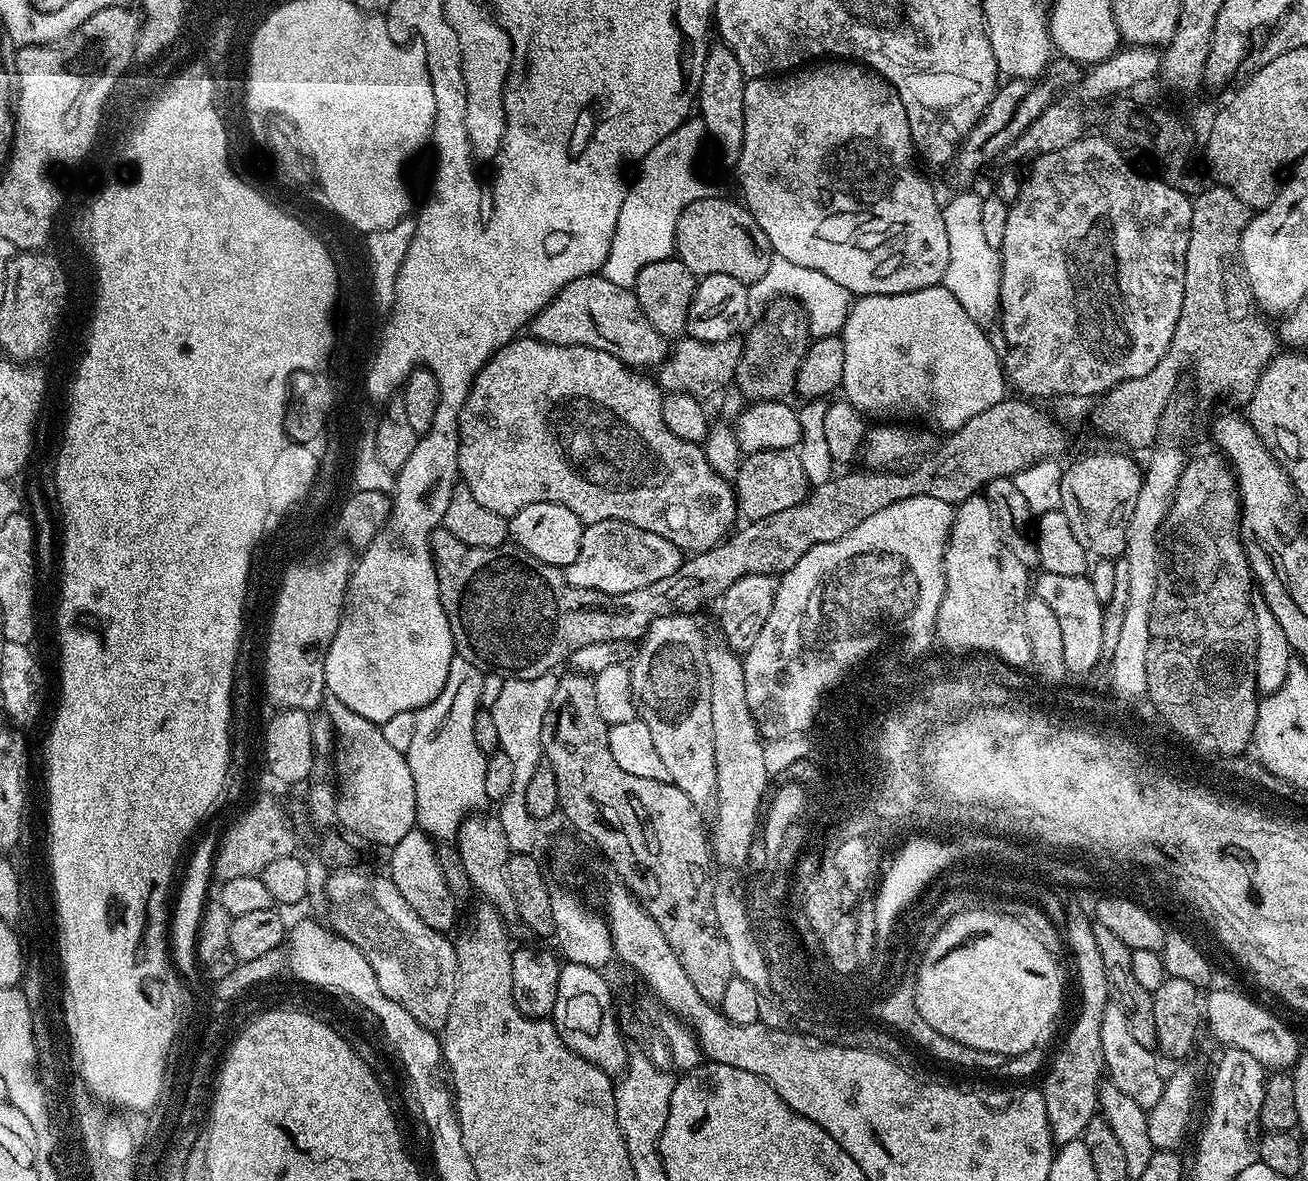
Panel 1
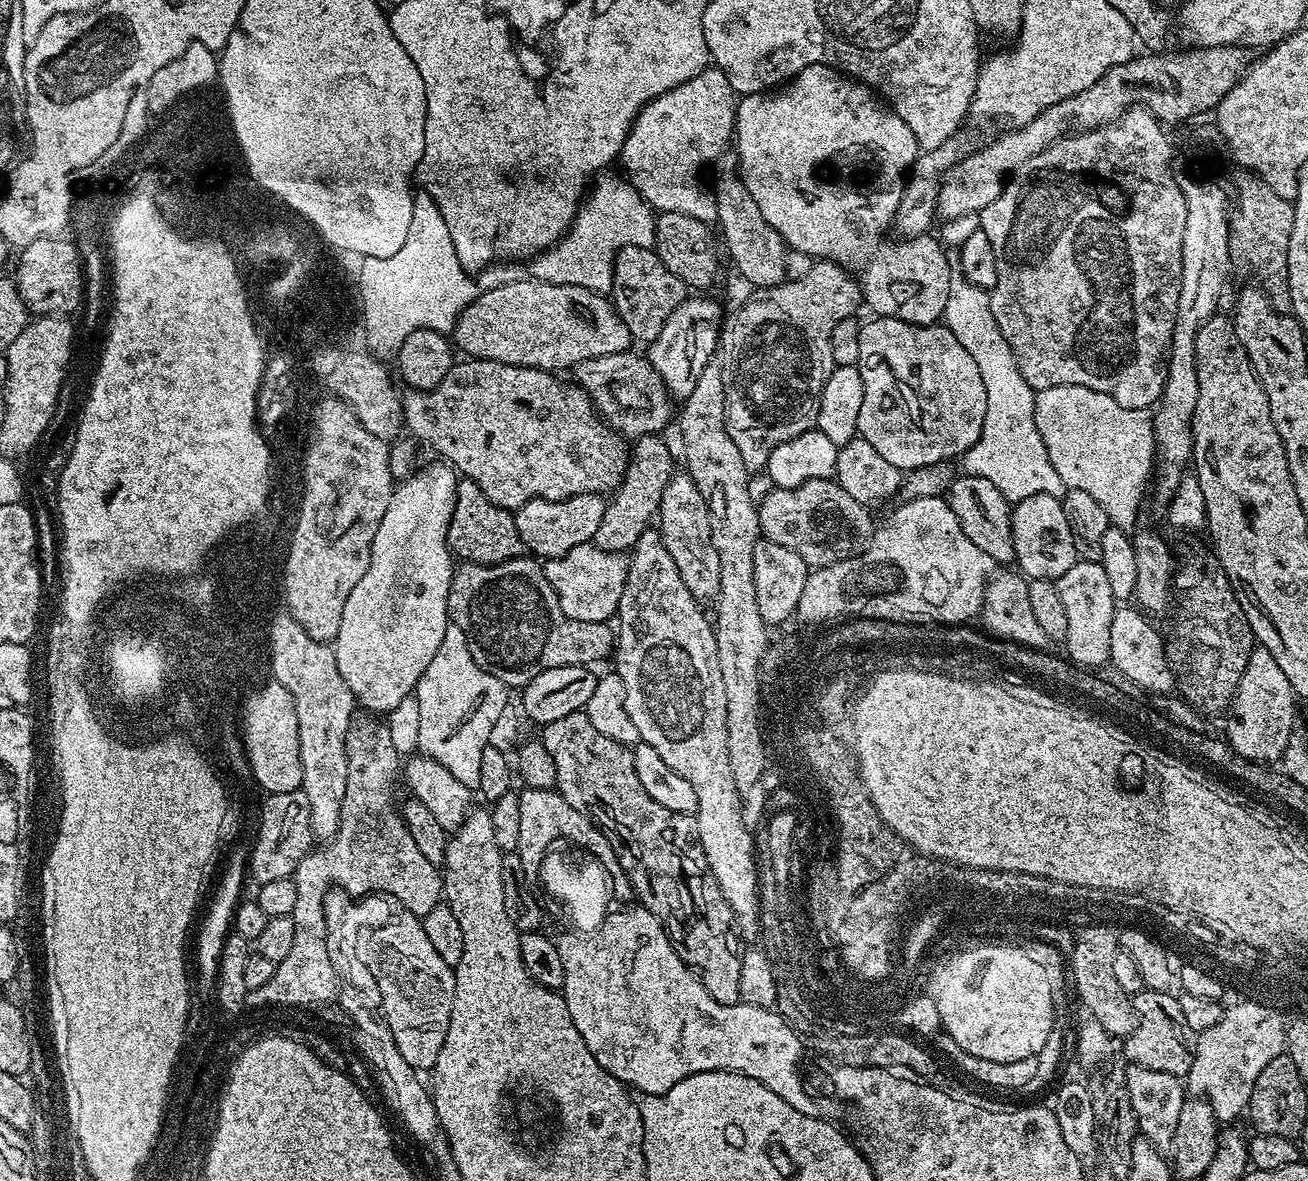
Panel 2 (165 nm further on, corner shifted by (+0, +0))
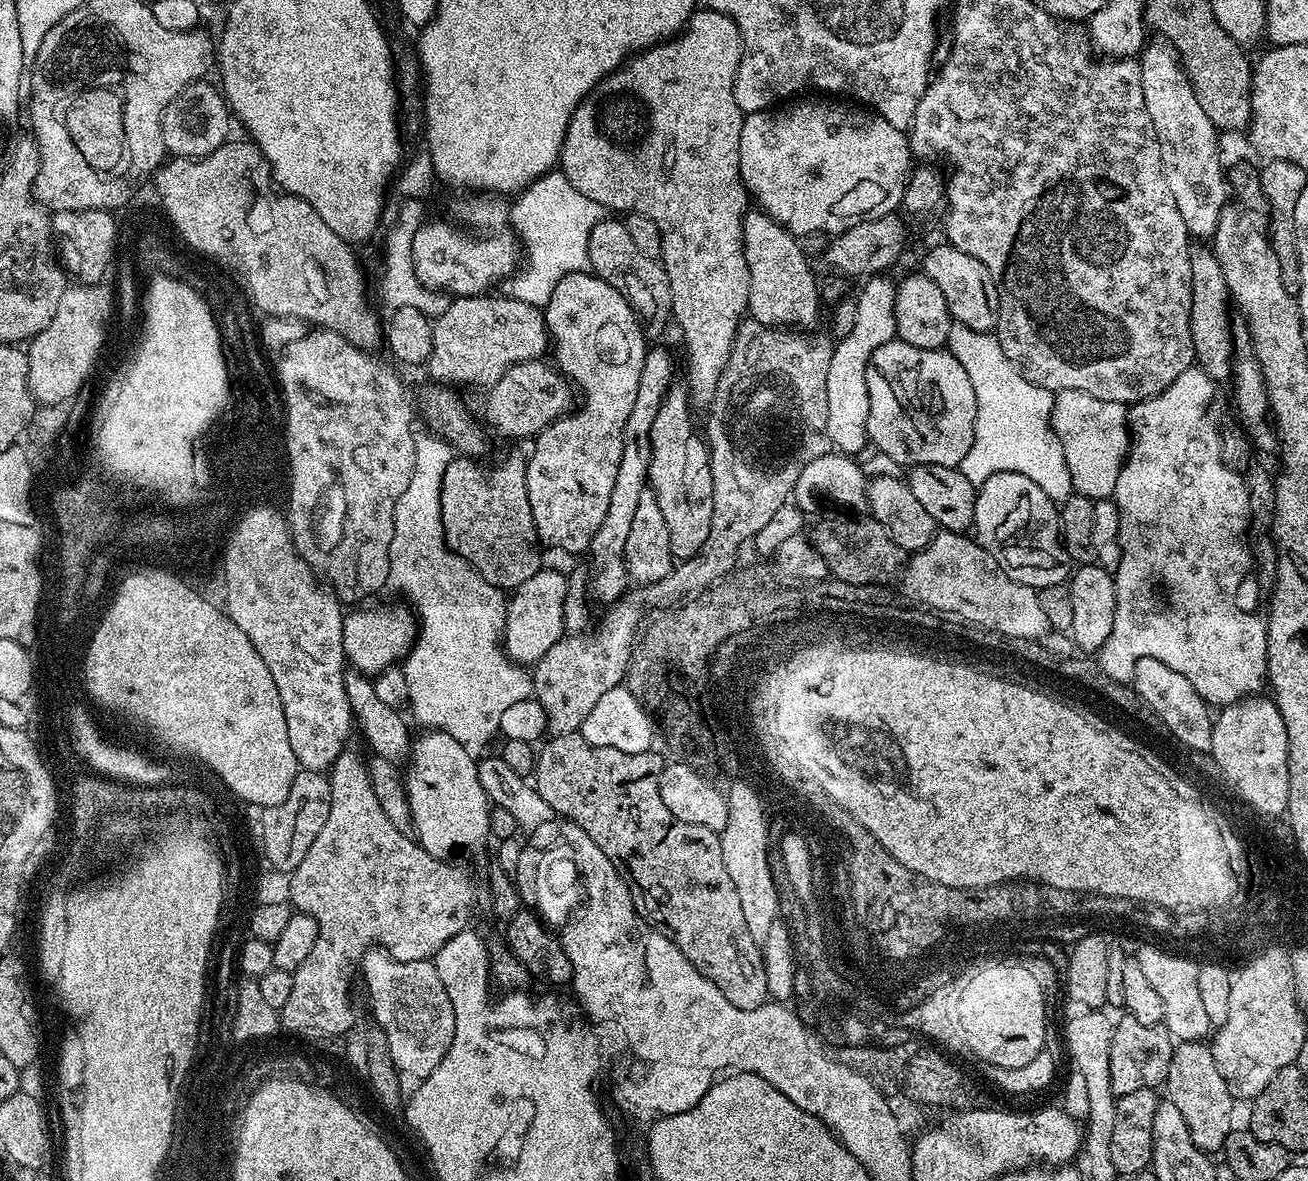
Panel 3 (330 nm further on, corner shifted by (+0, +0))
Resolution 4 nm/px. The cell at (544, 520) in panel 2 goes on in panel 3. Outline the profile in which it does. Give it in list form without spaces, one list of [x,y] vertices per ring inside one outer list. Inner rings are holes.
[[[588,270],[569,272],[564,276],[562,282],[554,286],[554,294],[550,294],[548,305],[542,311],[551,351],[556,351],[555,367],[574,385],[579,400],[575,410],[547,424],[534,437],[533,444],[536,445],[532,448],[532,456],[530,452],[527,457],[526,470],[530,514],[534,514],[534,526],[541,545],[548,547],[549,544],[564,552],[587,553],[594,534],[598,534],[598,526],[602,526],[602,518],[606,518],[606,510],[610,510],[610,494],[614,491],[614,478],[618,478],[618,462],[622,462],[626,422],[630,410],[634,410],[634,398],[638,398],[638,378],[642,378],[645,329],[626,298]]]

